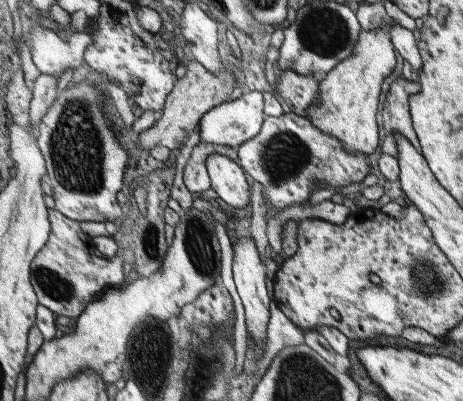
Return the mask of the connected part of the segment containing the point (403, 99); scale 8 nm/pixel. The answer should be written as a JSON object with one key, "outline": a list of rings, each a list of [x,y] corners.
{"outline":[[[400,75],[391,83],[387,93],[387,104],[383,107],[383,127],[387,135],[383,143],[383,153],[393,157],[398,156],[397,143],[394,133],[401,133],[410,139],[415,147],[421,152],[419,139],[414,132],[409,106],[409,97],[417,94],[421,85],[416,81],[409,81]]]}

